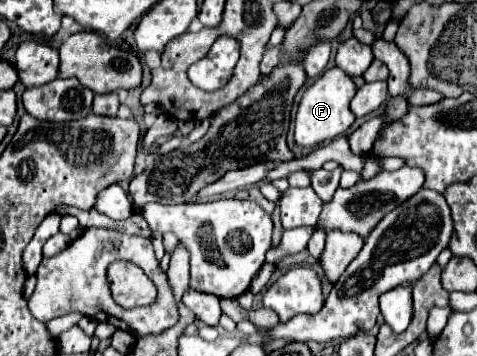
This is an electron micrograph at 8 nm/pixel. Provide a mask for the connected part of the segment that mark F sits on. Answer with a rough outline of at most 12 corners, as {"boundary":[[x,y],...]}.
{"boundary":[[329,68],[299,104],[295,142],[319,146],[345,134],[355,82]]}

